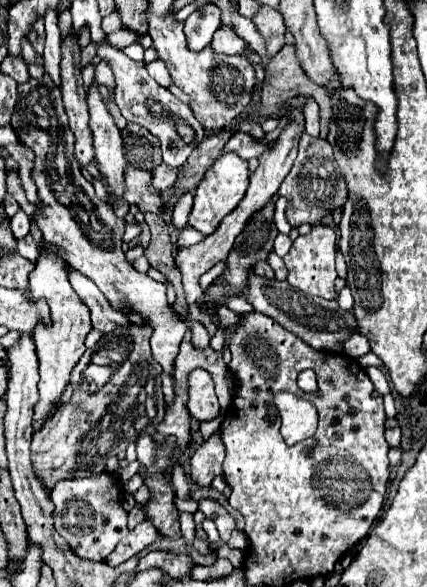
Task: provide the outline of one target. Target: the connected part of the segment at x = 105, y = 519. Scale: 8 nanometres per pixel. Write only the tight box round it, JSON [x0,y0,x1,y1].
[50,472,128,560]

